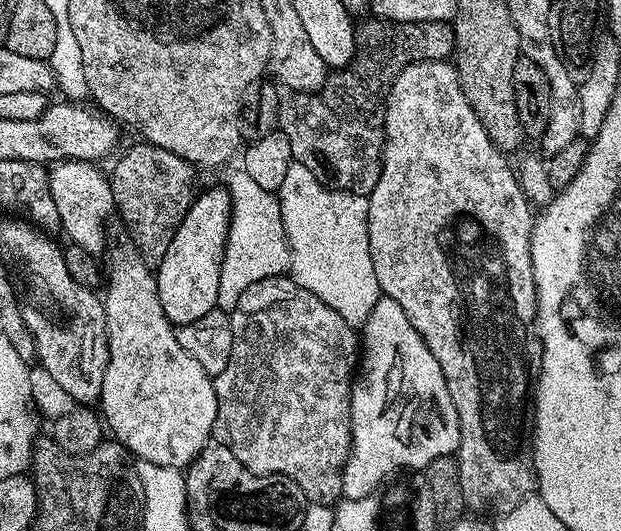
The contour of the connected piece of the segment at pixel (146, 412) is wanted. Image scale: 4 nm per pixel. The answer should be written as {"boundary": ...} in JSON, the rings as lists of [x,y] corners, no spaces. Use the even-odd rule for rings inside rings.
{"boundary":[[[126,242],[111,254],[111,281],[107,284],[107,296],[103,300],[103,309],[107,315],[107,341],[109,342],[109,366],[105,370],[105,382],[103,383],[103,394],[101,405],[103,404],[102,419],[109,429],[110,435],[118,440],[124,448],[139,460],[148,460],[157,466],[166,468],[186,469],[195,461],[197,454],[212,439],[215,430],[215,419],[217,418],[217,394],[215,393],[215,381],[205,370],[201,370],[195,359],[185,350],[181,350],[181,342],[177,342],[175,337],[176,325],[165,318],[165,310],[161,310],[161,298],[157,290],[155,281],[156,273],[152,265],[143,261],[143,255],[139,253],[134,243]]]}

